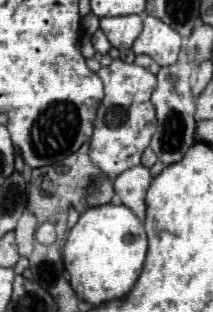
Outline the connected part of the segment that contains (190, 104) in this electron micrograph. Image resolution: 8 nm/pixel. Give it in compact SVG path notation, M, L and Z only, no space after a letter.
M186 50L180 52L180 58L176 64L164 66L158 72L158 86L152 94L152 104L156 106L158 122L156 122L156 132L152 136L150 148L164 162L164 166L178 162L186 154L186 150L196 142L194 140L196 98L190 92L190 74L192 74L192 64L190 64L190 58L186 56Z

